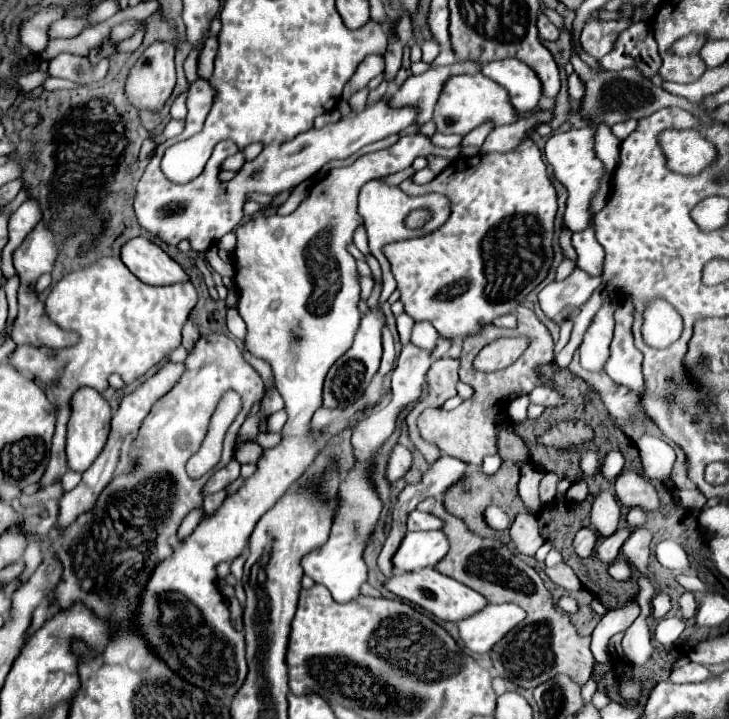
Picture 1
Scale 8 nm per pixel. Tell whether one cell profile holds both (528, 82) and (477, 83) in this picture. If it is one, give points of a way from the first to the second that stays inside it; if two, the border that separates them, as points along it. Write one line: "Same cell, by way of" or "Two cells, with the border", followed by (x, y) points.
Two cells, with the border (480, 71), (507, 91), (511, 106), (518, 114)

